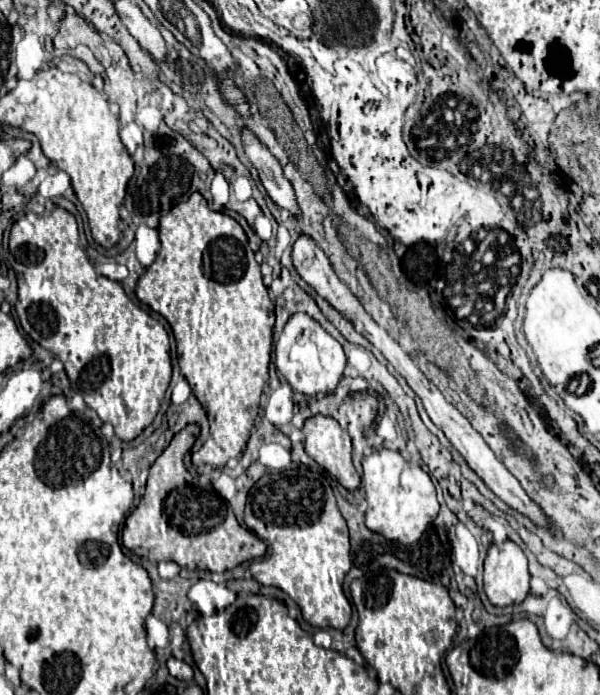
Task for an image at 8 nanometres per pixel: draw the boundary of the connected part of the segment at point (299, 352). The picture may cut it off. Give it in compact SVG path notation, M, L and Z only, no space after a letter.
M297 313L285 325L277 347L275 347L275 365L293 391L303 395L331 393L345 369L345 353L343 347L311 317L305 313Z

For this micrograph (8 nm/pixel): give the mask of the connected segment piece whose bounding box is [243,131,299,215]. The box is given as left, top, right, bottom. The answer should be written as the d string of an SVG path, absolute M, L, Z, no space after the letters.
M243 131L243 143L245 143L245 153L249 157L249 161L255 165L255 169L259 171L259 179L263 183L263 187L267 189L269 197L285 211L289 213L299 213L295 195L293 195L293 187L291 183L283 177L281 165L271 157L271 153L267 151L265 145L261 145L257 141L255 135L251 135L249 131Z

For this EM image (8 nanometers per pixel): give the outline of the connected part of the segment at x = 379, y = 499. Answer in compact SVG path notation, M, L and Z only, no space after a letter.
M381 449L363 459L363 485L367 491L365 525L401 545L411 545L421 539L429 523L439 513L439 501L431 477L415 463L405 461L397 451Z

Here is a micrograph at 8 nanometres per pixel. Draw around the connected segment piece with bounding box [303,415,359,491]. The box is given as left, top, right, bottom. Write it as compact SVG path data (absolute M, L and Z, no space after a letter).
M323 415L305 421L305 453L317 461L331 477L335 477L347 491L359 487L359 475L351 463L351 437L341 425Z

